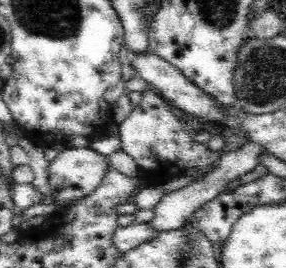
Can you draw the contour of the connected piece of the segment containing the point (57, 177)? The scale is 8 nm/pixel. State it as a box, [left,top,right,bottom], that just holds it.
[49,147,110,206]

